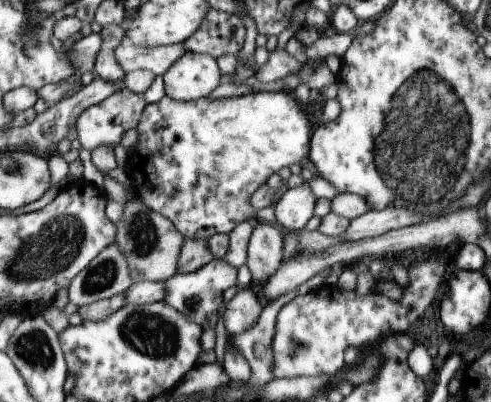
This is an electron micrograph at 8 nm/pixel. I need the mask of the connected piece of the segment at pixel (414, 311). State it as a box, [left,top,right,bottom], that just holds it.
[273,258,446,379]

